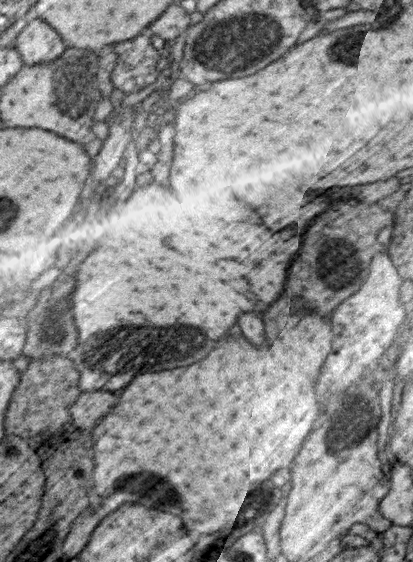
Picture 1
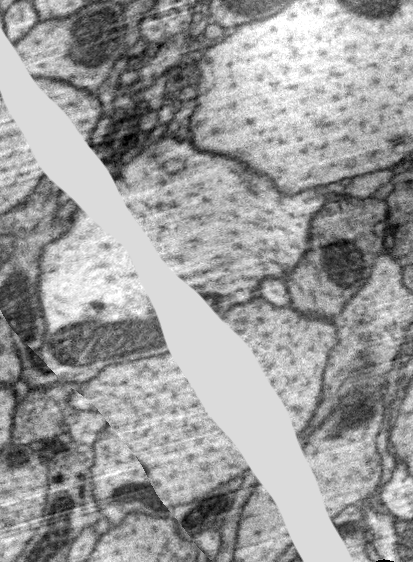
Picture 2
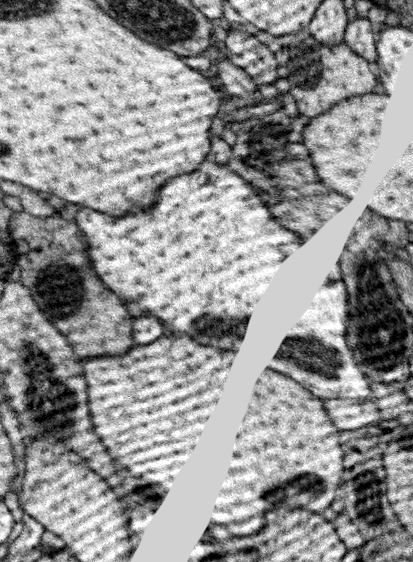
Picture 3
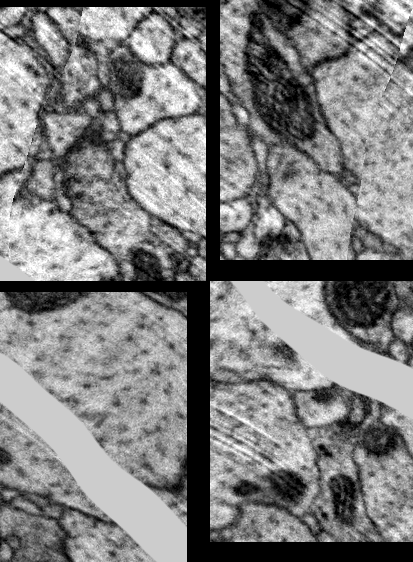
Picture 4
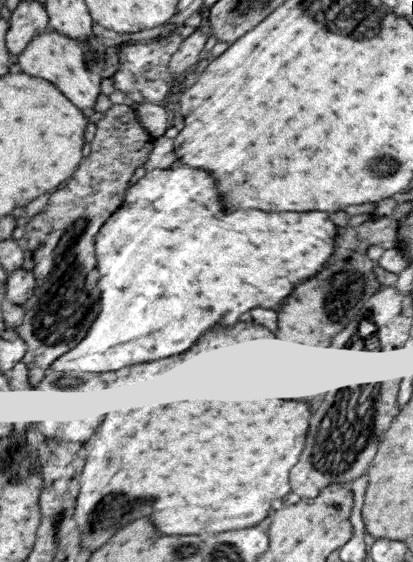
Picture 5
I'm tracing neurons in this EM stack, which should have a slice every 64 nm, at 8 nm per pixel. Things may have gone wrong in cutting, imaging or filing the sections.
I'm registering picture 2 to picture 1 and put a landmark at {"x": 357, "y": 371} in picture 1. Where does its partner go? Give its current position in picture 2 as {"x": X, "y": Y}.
{"x": 368, "y": 360}

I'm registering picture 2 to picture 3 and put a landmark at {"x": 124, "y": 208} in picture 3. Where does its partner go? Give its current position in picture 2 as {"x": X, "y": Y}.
{"x": 277, "y": 190}

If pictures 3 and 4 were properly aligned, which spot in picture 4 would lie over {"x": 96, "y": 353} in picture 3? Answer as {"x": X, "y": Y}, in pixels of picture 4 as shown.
{"x": 322, "y": 51}

